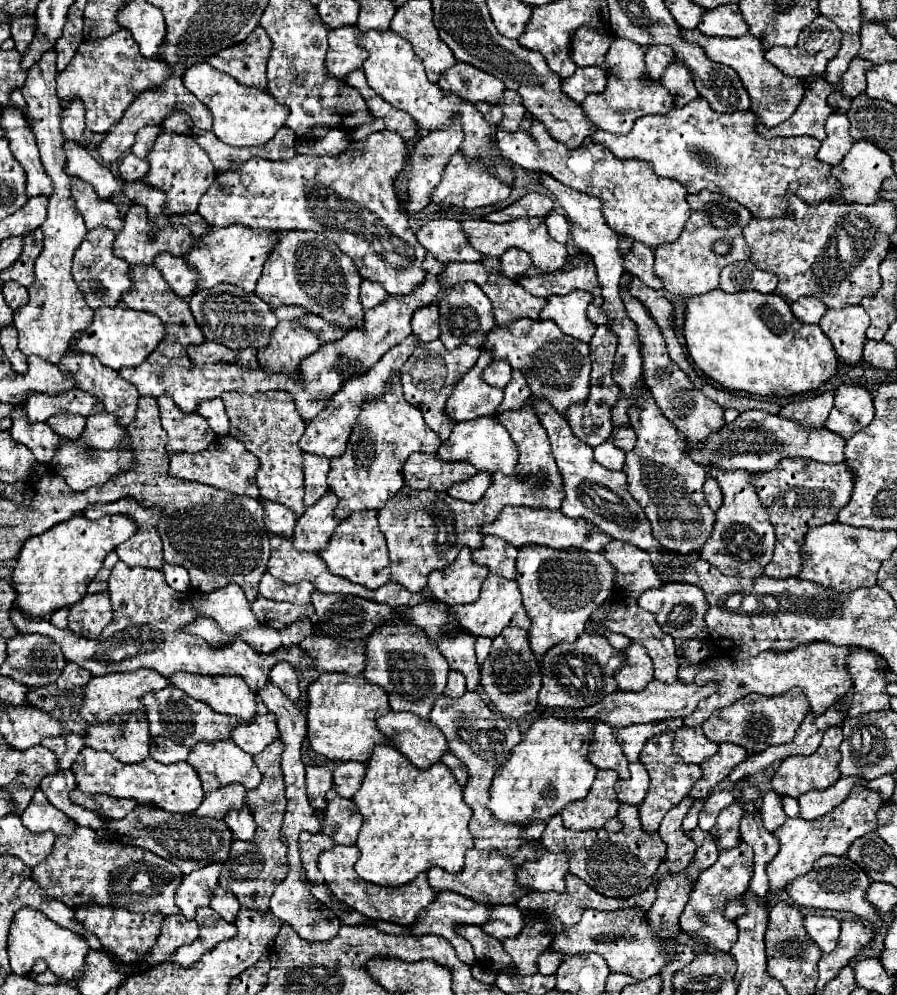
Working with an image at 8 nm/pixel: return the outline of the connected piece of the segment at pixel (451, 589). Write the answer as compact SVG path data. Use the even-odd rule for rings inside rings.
M463 548L451 566L431 572L427 586L443 604L471 604L479 598L487 574L487 568L471 560L471 548Z

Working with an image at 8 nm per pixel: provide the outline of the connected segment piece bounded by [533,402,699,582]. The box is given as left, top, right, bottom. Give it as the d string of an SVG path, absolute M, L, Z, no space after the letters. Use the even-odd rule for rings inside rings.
M539 402L537 406L533 406L537 412L537 418L541 420L543 428L547 430L549 442L551 442L551 452L555 456L555 462L559 466L559 472L563 476L563 504L561 504L561 512L565 512L569 518L583 518L589 520L591 524L599 526L605 534L609 534L615 540L623 540L629 544L635 544L637 548L645 550L651 556L651 562L659 568L659 572L663 574L663 578L669 578L665 582L677 582L675 580L675 568L667 566L671 560L685 560L685 558L699 558L699 552L689 552L689 554L677 554L671 550L665 550L653 536L651 532L651 524L641 508L641 504L637 504L635 498L629 496L627 492L627 478L625 474L619 470L609 470L603 468L599 462L595 462L593 458L593 448L583 444L573 432L565 432L565 428L569 428L567 420L555 412L547 402Z

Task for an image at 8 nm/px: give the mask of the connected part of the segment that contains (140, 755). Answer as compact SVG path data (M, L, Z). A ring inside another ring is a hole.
M135 712L125 720L123 732L119 726L89 726L85 744L95 750L107 750L111 756L125 764L141 762L149 756L149 728L147 716L143 712Z

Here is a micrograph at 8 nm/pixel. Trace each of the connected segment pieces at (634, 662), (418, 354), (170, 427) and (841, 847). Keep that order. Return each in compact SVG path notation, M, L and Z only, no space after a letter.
M631 642L625 650L625 664L619 672L615 672L615 680L619 690L623 692L641 692L653 680L653 664L647 656L647 648L639 642Z
M433 340L427 344L421 342L417 350L413 352L413 356L407 360L407 364L403 366L403 372L401 372L403 394L409 404L413 404L415 408L423 412L425 424L431 426L433 432L437 432L441 442L447 442L447 436L451 434L451 428L455 426L455 420L451 420L451 416L443 412L443 404L447 402L447 396L451 396L459 378L467 370L471 370L477 358L479 358L479 348L471 348L463 344L463 346L457 346L455 350L445 350L445 346L439 340Z
M159 396L161 426L167 432L167 452L169 456L177 452L201 452L213 440L215 432L201 414L183 414L169 396Z
M863 786L853 788L851 796L839 804L837 808L833 808L829 814L825 814L823 818L817 820L803 820L803 818L787 818L783 826L779 826L773 834L779 840L779 852L777 856L767 864L767 876L769 876L769 894L767 894L767 902L769 898L773 898L777 892L781 892L785 888L787 882L805 876L811 868L813 862L825 854L833 854L833 856L843 856L847 852L847 848L851 846L851 842L871 830L877 830L877 810L881 808L881 798L877 792L871 792Z

